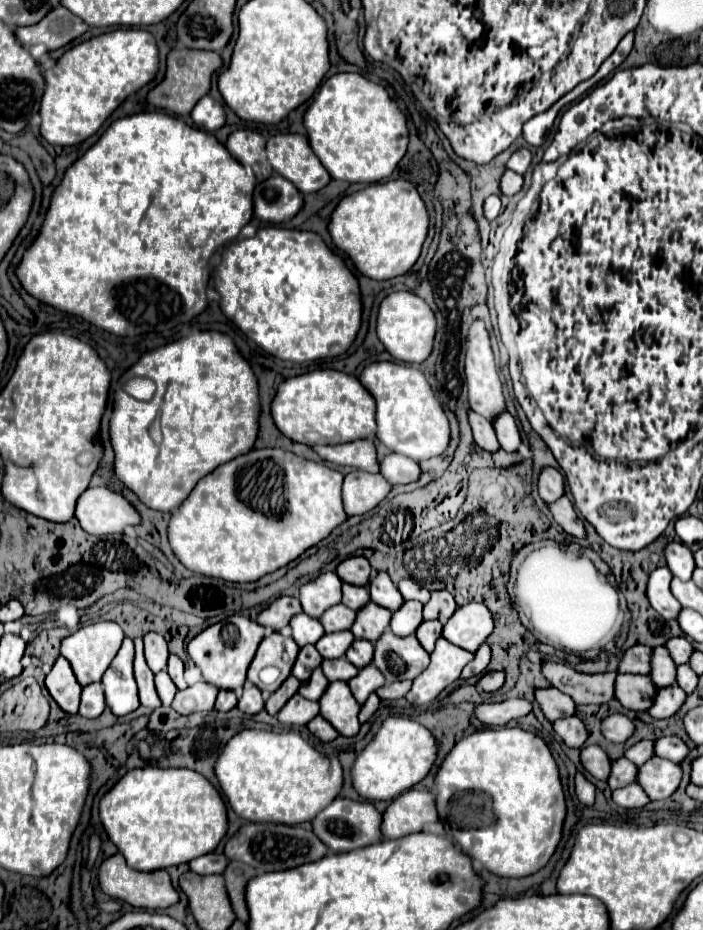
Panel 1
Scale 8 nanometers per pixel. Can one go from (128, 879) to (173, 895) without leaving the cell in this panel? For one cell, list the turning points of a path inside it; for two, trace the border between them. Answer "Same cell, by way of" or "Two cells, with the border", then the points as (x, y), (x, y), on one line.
Same cell, by way of (148, 895)

